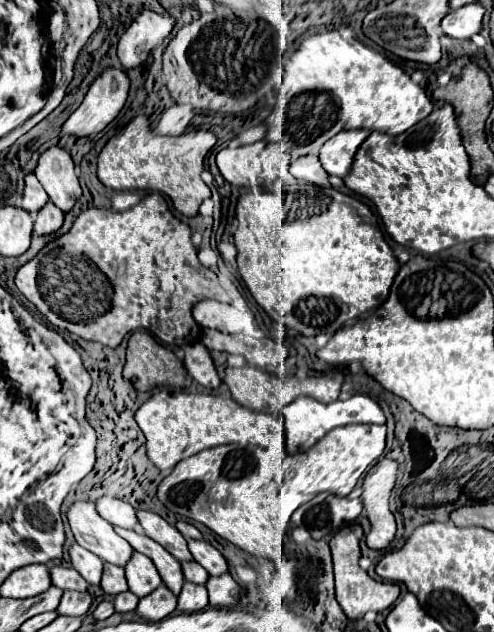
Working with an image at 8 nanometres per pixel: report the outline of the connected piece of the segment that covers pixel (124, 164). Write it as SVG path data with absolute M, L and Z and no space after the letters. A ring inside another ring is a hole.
M147 116L133 118L121 134L109 138L99 154L97 176L113 190L157 190L171 198L175 210L183 216L195 216L201 202L211 196L209 186L201 180L203 160L215 146L215 136L207 130L191 130L181 136L159 136L149 128Z

